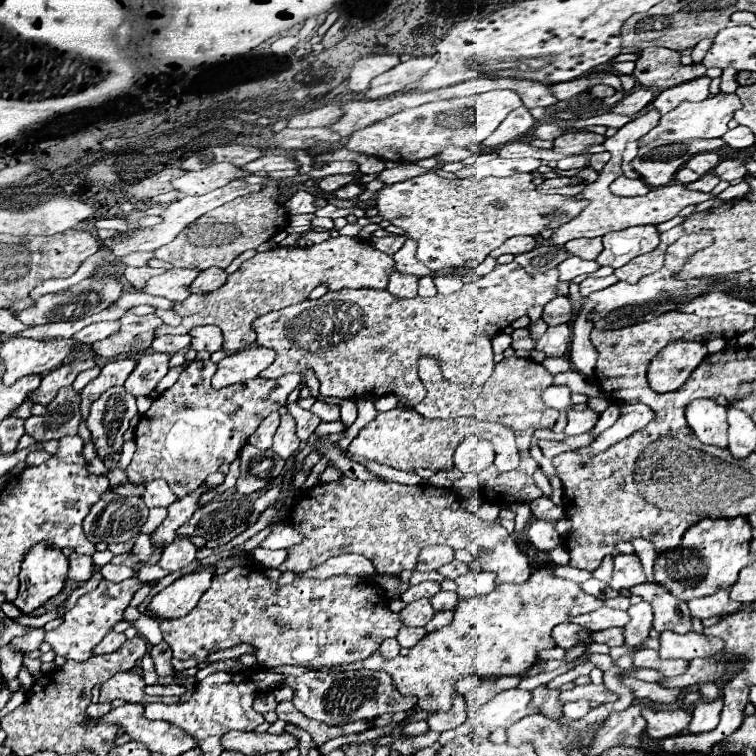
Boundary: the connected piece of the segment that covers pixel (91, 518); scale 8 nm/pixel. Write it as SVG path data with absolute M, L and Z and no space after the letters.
M105 491L89 509L83 531L91 543L123 543L135 537L147 521L149 509L141 497L121 497Z

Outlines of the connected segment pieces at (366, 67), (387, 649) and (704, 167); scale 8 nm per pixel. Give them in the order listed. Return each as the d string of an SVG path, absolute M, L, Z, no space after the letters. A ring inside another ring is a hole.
M371 55L371 57L363 57L353 65L351 77L349 77L349 89L351 91L367 91L369 81L385 71L389 71L391 67L399 65L399 57L397 55Z
M385 639L383 643L381 643L381 647L379 647L379 653L385 657L385 659L393 659L393 657L397 657L399 655L399 643L397 643L397 639Z
M711 151L711 153L699 153L699 155L695 155L695 157L689 159L687 167L693 169L695 173L699 173L699 175L705 175L705 173L711 171L713 167L717 167L719 161L721 161L721 155L719 155L717 151Z

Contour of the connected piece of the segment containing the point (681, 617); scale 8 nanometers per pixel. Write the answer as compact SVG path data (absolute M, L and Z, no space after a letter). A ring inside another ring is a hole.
M641 583L631 587L631 593L641 595L645 601L651 603L653 609L653 628L657 632L665 630L673 633L687 633L693 631L691 615L687 603L671 595L663 585L657 583Z

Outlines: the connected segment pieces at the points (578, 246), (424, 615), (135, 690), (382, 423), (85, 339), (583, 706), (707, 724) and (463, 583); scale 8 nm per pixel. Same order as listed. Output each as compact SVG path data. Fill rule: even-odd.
M595 237L595 239L575 239L571 243L565 243L563 249L569 255L589 261L589 259L595 259L603 251L603 245L601 245L601 237Z
M417 599L401 611L401 621L403 625L409 625L409 627L423 627L427 621L433 619L433 615L435 615L435 609L431 607L431 601Z
M121 671L101 685L101 699L99 701L113 701L113 699L123 699L127 703L153 703L153 701L157 701L155 697L149 697L143 691L143 687L145 687L145 681L141 679L141 675L137 675L133 671Z
M391 409L391 411L385 411L385 413L377 413L377 417L369 425L365 425L359 431L359 435L351 441L351 445L347 447L347 453L353 455L353 457L363 457L367 461L377 461L377 463L383 463L383 465L391 465L391 467L407 471L407 473L413 473L413 471L421 469L421 467L427 467L427 469L449 469L449 467L453 467L453 453L455 453L459 441L467 433L473 433L475 427L477 427L477 421L471 419L471 417L435 421L435 419L421 417L413 409Z
M101 321L101 323L93 323L85 329L81 329L79 333L75 333L75 341L83 343L83 345L93 345L109 335L113 335L119 329L119 321Z
M573 701L573 703L565 703L563 705L563 715L567 719L581 719L581 717L585 717L589 713L589 709L591 709L591 703L587 703L587 701Z
M699 701L693 709L693 719L689 723L689 733L705 733L705 731L713 731L719 723L719 713L721 713L723 701Z
M467 571L465 575L455 579L457 583L457 595L461 599L469 599L469 597L479 597L479 595L487 595L495 589L495 573L489 571Z

